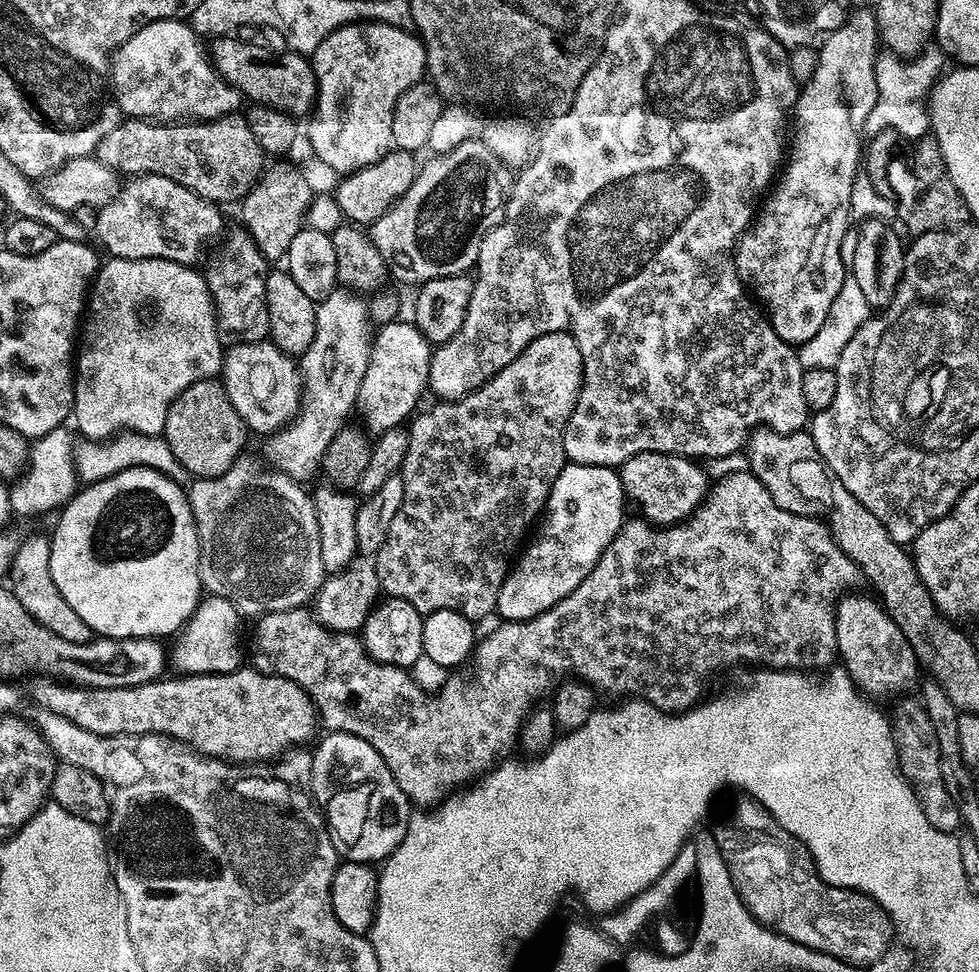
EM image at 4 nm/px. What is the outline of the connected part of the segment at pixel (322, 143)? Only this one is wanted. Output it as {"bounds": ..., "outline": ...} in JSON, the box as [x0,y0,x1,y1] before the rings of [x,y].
{"bounds":[306,22,428,174],"outline":[[[379,22],[348,24],[345,28],[334,30],[320,43],[318,50],[311,53],[310,63],[316,79],[316,98],[307,117],[306,140],[308,136],[313,154],[339,174],[357,172],[381,160],[393,147],[392,119],[398,98],[426,76],[428,59],[420,37],[409,29]]]}

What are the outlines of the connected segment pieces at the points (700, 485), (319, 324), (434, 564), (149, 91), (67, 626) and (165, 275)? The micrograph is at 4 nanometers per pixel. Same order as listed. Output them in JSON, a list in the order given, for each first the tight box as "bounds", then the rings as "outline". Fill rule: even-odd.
[{"bounds":[618,452,709,526],"outline":[[[643,452],[634,454],[625,464],[619,465],[618,475],[624,495],[641,508],[643,519],[657,525],[667,526],[687,520],[709,487],[709,477],[699,463],[686,456],[674,456],[671,452]]]},{"bounds":[264,290,370,482],"outline":[[[334,290],[316,305],[316,333],[314,342],[299,357],[298,367],[302,381],[300,408],[295,416],[282,428],[276,429],[267,437],[264,444],[264,456],[273,469],[284,472],[297,482],[307,482],[312,475],[317,475],[322,454],[326,454],[326,446],[338,434],[338,430],[349,423],[348,415],[353,415],[356,406],[356,395],[362,386],[362,378],[366,374],[368,353],[370,351],[370,332],[368,336],[368,320],[370,312],[359,295],[347,290]]]},{"bounds":[374,330,584,622],"outline":[[[567,330],[547,332],[530,341],[526,350],[522,350],[522,354],[518,354],[514,358],[514,362],[510,362],[501,372],[490,377],[482,387],[474,389],[470,394],[463,396],[461,400],[436,402],[433,408],[426,409],[424,413],[421,411],[411,421],[408,428],[410,446],[406,450],[404,468],[408,470],[410,468],[425,468],[425,472],[412,472],[404,476],[402,506],[398,509],[398,514],[394,514],[394,523],[390,525],[390,534],[386,534],[386,542],[382,542],[382,550],[378,550],[378,554],[374,558],[378,570],[378,582],[381,589],[385,593],[388,592],[389,597],[410,602],[410,606],[414,606],[414,610],[418,610],[422,614],[438,610],[454,610],[473,622],[480,620],[483,615],[496,612],[498,594],[502,590],[502,582],[508,576],[509,567],[514,560],[514,553],[521,547],[520,539],[523,538],[524,531],[528,527],[531,529],[534,521],[543,513],[550,490],[554,486],[558,474],[565,466],[564,431],[570,422],[570,414],[576,408],[576,403],[580,397],[580,387],[583,384],[584,359],[582,358],[582,350],[576,339],[572,337],[572,333]],[[436,468],[449,468],[452,472],[468,472],[473,468],[476,471],[476,476],[455,476],[452,472],[439,472]]]},{"bounds":[110,19,242,122],"outline":[[[183,19],[150,20],[145,22],[125,44],[120,45],[110,56],[112,92],[114,103],[128,118],[139,118],[153,122],[192,122],[216,120],[220,116],[231,116],[242,103],[242,97],[231,88],[216,69],[211,59],[200,49],[201,37],[192,31],[191,23]]]},{"bounds":[10,535,94,642],"outline":[[[47,535],[32,536],[29,540],[19,541],[16,553],[12,558],[10,573],[10,590],[22,602],[22,606],[40,625],[58,638],[66,638],[66,642],[82,642],[93,639],[94,633],[82,618],[78,618],[76,611],[70,607],[70,602],[62,598],[58,586],[54,586],[54,578],[50,574],[50,540]]]},{"bounds":[74,258,225,441],"outline":[[[108,258],[105,261],[105,264],[103,261],[99,265],[90,285],[86,319],[78,340],[78,355],[74,360],[74,421],[80,427],[81,437],[99,441],[119,430],[158,436],[166,426],[166,414],[174,398],[178,398],[186,386],[221,375],[225,349],[216,329],[212,296],[208,293],[208,283],[203,275],[186,264],[162,258]]]}]

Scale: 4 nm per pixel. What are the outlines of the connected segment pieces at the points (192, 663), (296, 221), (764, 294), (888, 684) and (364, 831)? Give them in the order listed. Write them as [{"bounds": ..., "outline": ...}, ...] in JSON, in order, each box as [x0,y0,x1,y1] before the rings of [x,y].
[{"bounds":[170,595,242,676],"outline":[[[209,595],[196,605],[190,619],[175,637],[176,645],[170,648],[170,664],[180,674],[214,676],[217,672],[234,672],[241,667],[240,621],[242,615],[226,598]]]},{"bounds":[239,162,314,262],"outline":[[[288,162],[273,163],[276,165],[273,168],[271,165],[261,175],[239,205],[240,216],[245,224],[243,227],[264,255],[264,259],[269,262],[275,262],[279,256],[280,259],[287,257],[290,242],[294,242],[294,234],[305,227],[308,208],[314,195],[312,184],[304,177],[303,170],[284,163]]]},{"bounds":[734,11,878,346],"outline":[[[853,11],[851,15],[845,19],[842,26],[838,26],[838,30],[827,33],[827,35],[823,37],[822,43],[818,48],[819,56],[817,58],[817,69],[814,70],[814,74],[809,78],[808,82],[799,89],[796,98],[796,106],[794,109],[794,128],[796,124],[796,137],[794,137],[793,140],[791,137],[790,140],[790,155],[787,157],[786,167],[783,169],[783,172],[785,171],[784,177],[782,177],[782,172],[779,179],[775,181],[770,195],[763,201],[759,211],[755,213],[754,223],[750,228],[750,234],[745,234],[740,237],[734,253],[736,273],[739,274],[741,281],[747,282],[749,285],[752,283],[753,286],[756,287],[756,292],[754,291],[755,299],[759,301],[761,305],[768,304],[768,308],[766,307],[766,315],[768,319],[772,321],[772,328],[785,342],[787,342],[787,344],[793,346],[802,345],[810,338],[814,338],[814,334],[818,334],[822,322],[826,322],[828,311],[834,302],[834,298],[838,298],[838,290],[842,290],[842,282],[846,275],[846,256],[845,254],[843,256],[843,244],[844,235],[848,232],[848,211],[851,210],[852,206],[854,207],[854,195],[851,192],[851,182],[856,176],[858,165],[862,160],[862,133],[864,131],[864,123],[870,114],[870,110],[874,110],[874,102],[876,101],[876,57],[878,55],[878,33],[876,31],[875,15],[873,15],[871,11],[855,12],[856,11]]]},{"bounds":[836,594,922,698],"outline":[[[856,594],[841,596],[836,606],[836,651],[845,673],[855,682],[857,689],[869,698],[899,697],[911,693],[908,691],[917,687],[916,679],[922,676],[922,669],[916,663],[910,642],[906,642],[902,630],[898,630],[895,622],[888,617],[883,603],[877,602],[871,595],[852,595]]]},{"bounds":[312,732,409,864],"outline":[[[328,732],[325,737],[312,752],[312,795],[323,811],[337,857],[354,864],[383,862],[406,834],[409,798],[370,742],[345,732]]]}]

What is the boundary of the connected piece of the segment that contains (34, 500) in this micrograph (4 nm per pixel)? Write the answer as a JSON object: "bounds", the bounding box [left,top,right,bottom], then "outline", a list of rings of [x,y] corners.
{"bounds":[8,426,78,517],"outline":[[[64,426],[55,428],[45,436],[37,436],[31,441],[28,466],[24,475],[8,489],[10,506],[17,517],[44,516],[52,511],[55,513],[63,509],[64,505],[76,495],[78,477],[76,464],[72,461],[74,439],[72,440],[71,434],[66,429]]]}

